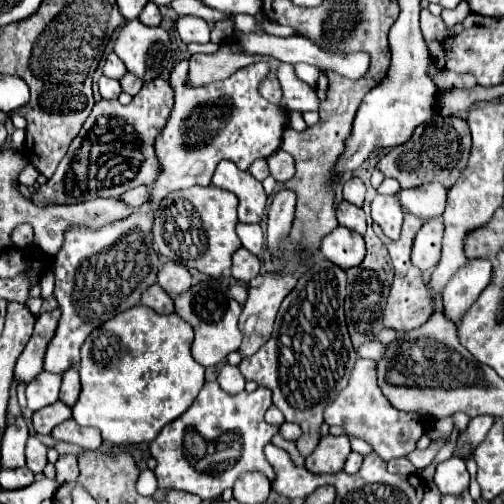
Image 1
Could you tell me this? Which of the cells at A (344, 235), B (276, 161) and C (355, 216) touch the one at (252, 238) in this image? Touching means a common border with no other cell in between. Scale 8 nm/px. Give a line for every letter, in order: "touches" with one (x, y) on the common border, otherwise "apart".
A: apart
B: apart
C: apart

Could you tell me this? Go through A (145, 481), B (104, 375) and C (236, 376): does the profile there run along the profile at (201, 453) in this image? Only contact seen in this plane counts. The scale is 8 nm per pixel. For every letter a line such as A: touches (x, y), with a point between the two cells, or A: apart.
A: touches (156, 483)
B: touches (180, 415)
C: touches (226, 391)

